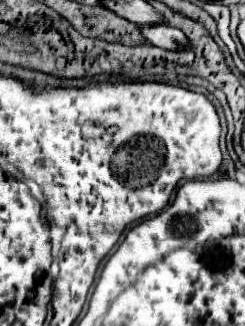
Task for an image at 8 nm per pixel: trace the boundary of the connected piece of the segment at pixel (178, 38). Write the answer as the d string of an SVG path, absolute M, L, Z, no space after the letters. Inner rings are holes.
M156 24L156 26L140 26L142 36L146 38L146 42L158 46L158 48L166 48L166 50L180 50L180 48L188 48L188 40L184 36L182 30L172 28L168 24Z

